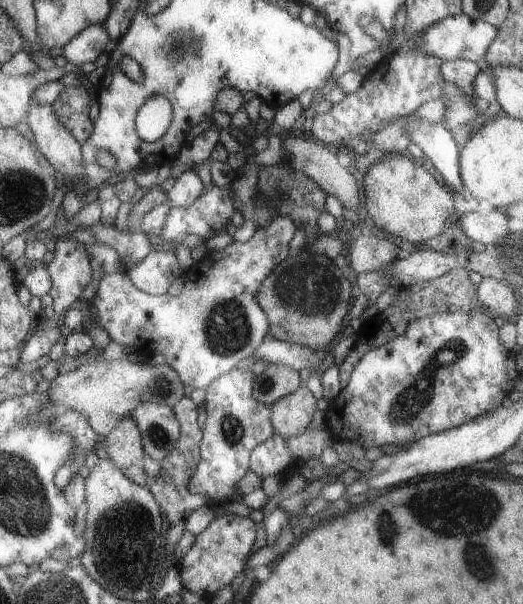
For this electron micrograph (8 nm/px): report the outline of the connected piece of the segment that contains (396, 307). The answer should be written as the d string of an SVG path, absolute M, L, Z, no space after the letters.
M458 268L448 270L448 272L439 278L414 284L411 288L406 287L401 290L402 292L400 292L396 300L387 308L384 308L380 314L374 316L372 320L364 322L364 326L360 330L353 330L354 334L358 334L358 338L355 338L352 350L348 352L341 364L337 366L340 389L344 389L344 386L346 386L349 380L348 376L350 376L351 371L357 364L356 360L362 354L366 354L366 352L384 345L390 341L390 338L394 338L398 334L402 334L408 322L426 317L427 315L436 315L443 311L469 312L471 309L478 307L475 287L470 282L468 275L468 271Z

